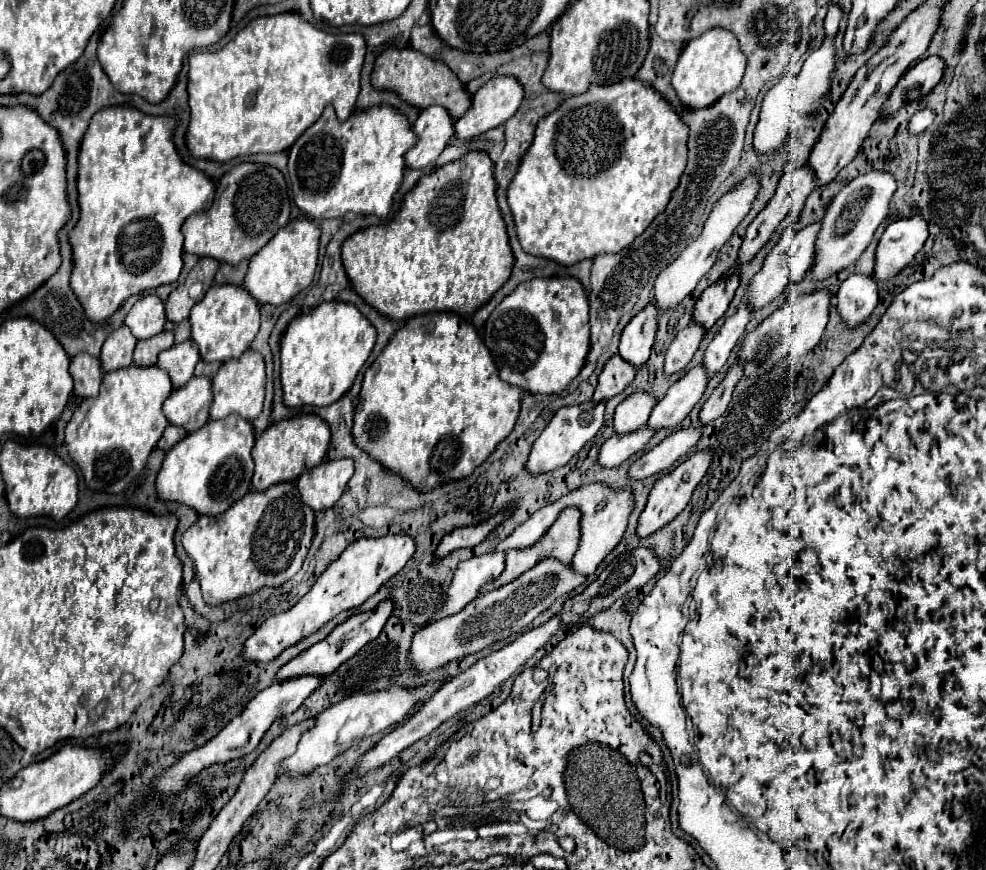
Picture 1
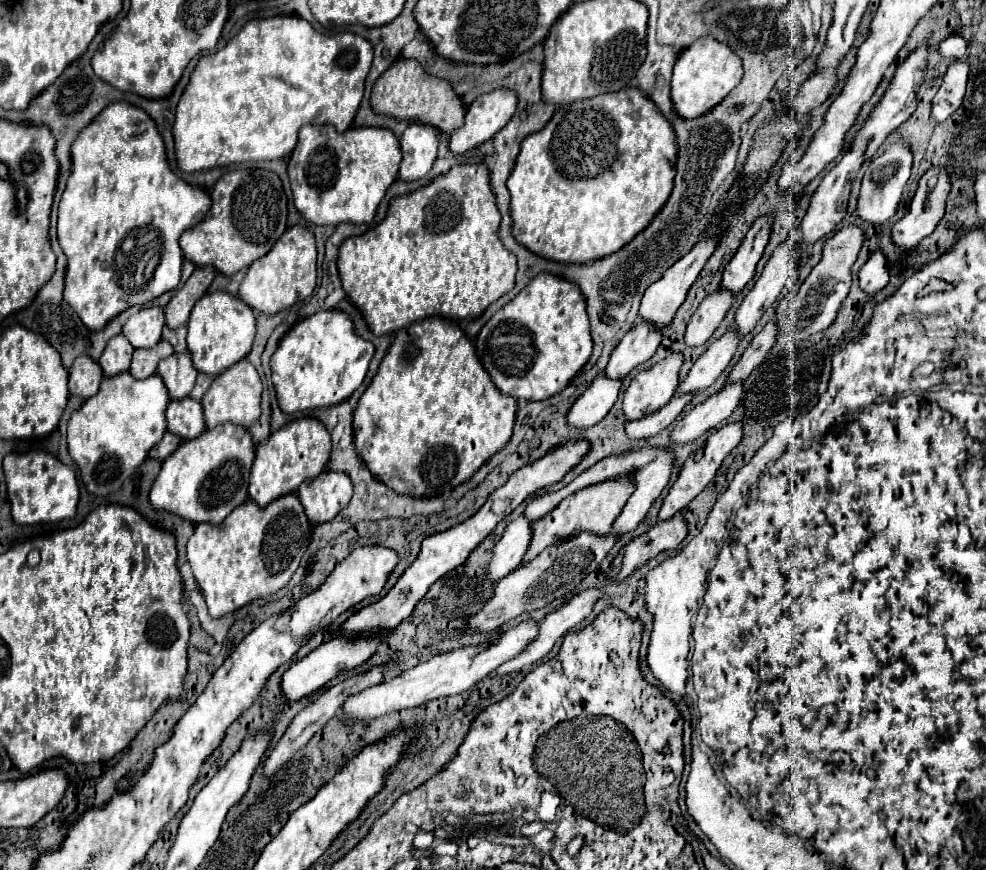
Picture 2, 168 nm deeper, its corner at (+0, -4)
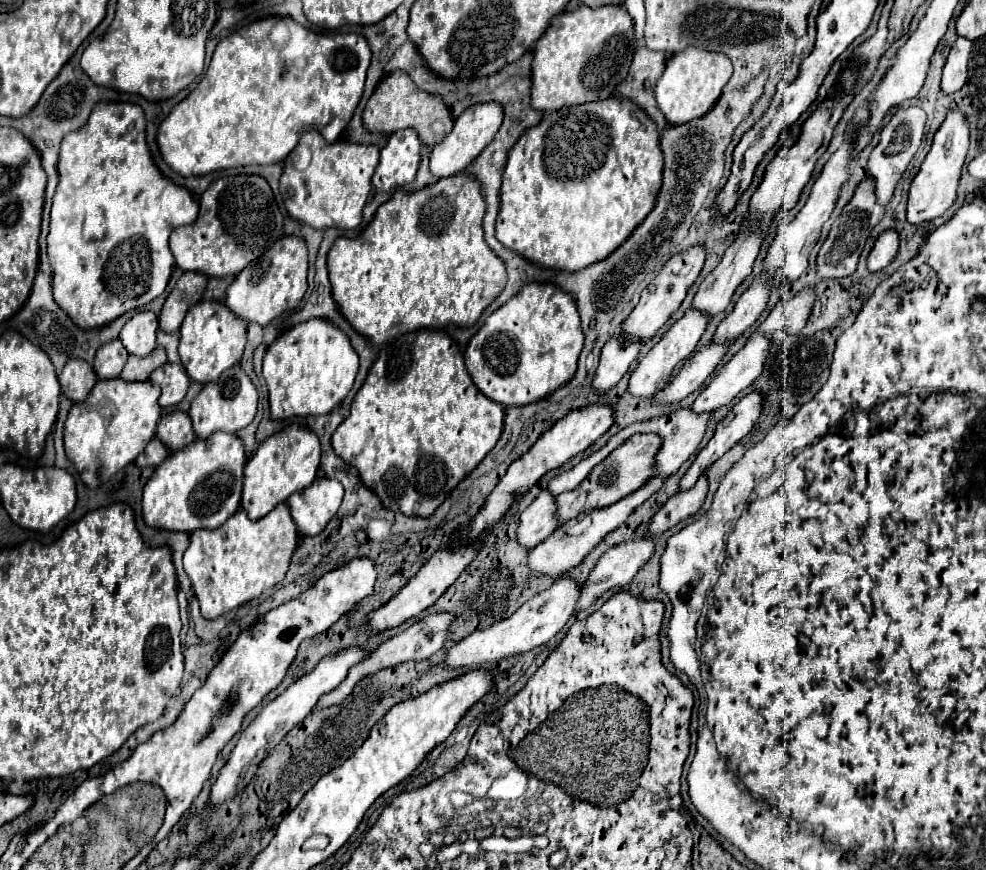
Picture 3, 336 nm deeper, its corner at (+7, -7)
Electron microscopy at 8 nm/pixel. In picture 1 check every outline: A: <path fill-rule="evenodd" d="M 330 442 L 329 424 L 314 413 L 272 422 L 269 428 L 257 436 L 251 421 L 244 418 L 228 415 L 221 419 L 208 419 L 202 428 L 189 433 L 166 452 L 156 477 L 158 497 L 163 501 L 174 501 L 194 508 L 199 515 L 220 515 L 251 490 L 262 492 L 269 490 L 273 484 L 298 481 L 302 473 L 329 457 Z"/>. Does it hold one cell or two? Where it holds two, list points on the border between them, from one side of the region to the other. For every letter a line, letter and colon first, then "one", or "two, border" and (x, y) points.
A: two, border (256, 436), (250, 453), (254, 464), (250, 478), (252, 489)

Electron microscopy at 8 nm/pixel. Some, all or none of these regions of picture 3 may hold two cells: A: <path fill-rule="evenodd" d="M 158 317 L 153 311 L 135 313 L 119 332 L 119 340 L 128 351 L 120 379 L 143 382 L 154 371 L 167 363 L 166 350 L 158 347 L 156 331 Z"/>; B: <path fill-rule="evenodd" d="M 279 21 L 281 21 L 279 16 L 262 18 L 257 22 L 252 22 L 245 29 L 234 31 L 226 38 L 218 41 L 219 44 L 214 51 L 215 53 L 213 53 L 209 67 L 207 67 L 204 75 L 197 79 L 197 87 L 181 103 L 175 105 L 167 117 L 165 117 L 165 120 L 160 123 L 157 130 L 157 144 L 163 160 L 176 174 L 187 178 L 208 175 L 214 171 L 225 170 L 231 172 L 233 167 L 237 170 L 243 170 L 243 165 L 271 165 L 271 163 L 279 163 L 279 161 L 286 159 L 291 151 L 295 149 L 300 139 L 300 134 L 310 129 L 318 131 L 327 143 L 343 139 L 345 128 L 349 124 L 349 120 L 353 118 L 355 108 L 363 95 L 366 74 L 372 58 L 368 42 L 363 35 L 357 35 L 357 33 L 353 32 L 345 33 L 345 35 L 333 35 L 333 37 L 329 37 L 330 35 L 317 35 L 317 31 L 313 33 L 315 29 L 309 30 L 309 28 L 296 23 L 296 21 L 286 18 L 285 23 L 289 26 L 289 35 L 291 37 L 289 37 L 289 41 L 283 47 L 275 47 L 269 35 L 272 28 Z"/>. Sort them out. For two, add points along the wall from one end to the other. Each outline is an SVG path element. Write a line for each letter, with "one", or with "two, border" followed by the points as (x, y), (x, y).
A: two, border (157, 345), (145, 355), (128, 354)
B: one

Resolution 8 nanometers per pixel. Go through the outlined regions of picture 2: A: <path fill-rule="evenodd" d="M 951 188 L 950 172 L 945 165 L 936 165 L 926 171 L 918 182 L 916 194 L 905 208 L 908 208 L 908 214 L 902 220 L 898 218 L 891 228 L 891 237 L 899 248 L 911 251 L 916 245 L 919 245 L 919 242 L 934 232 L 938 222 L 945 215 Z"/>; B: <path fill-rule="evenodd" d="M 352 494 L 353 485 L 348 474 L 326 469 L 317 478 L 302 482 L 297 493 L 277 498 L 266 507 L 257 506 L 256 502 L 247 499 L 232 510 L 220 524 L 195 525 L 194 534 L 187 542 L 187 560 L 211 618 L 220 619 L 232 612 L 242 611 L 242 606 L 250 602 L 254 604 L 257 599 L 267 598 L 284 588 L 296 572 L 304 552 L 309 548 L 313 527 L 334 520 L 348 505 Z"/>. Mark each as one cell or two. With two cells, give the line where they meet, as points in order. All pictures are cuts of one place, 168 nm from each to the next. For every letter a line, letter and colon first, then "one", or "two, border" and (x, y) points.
A: one
B: two, border (297, 493), (305, 516), (313, 526)

